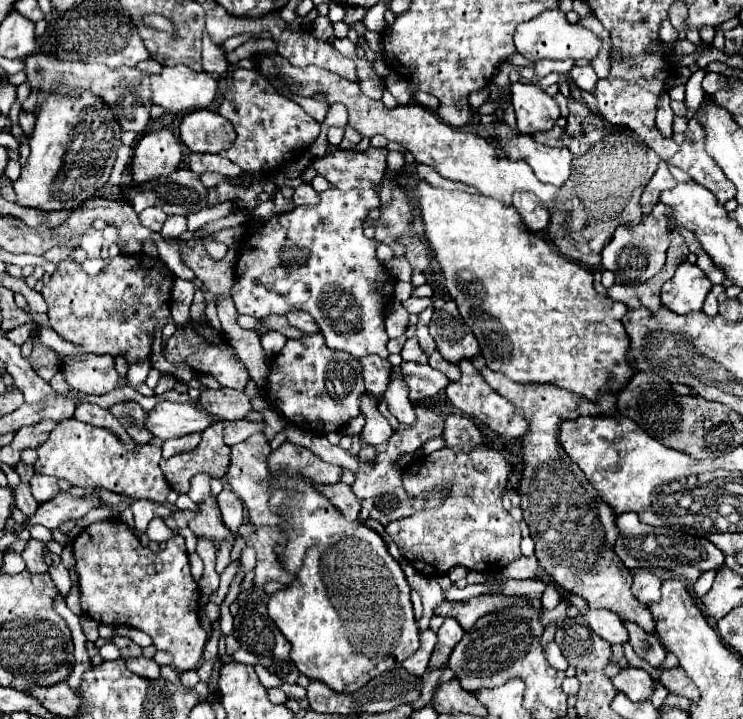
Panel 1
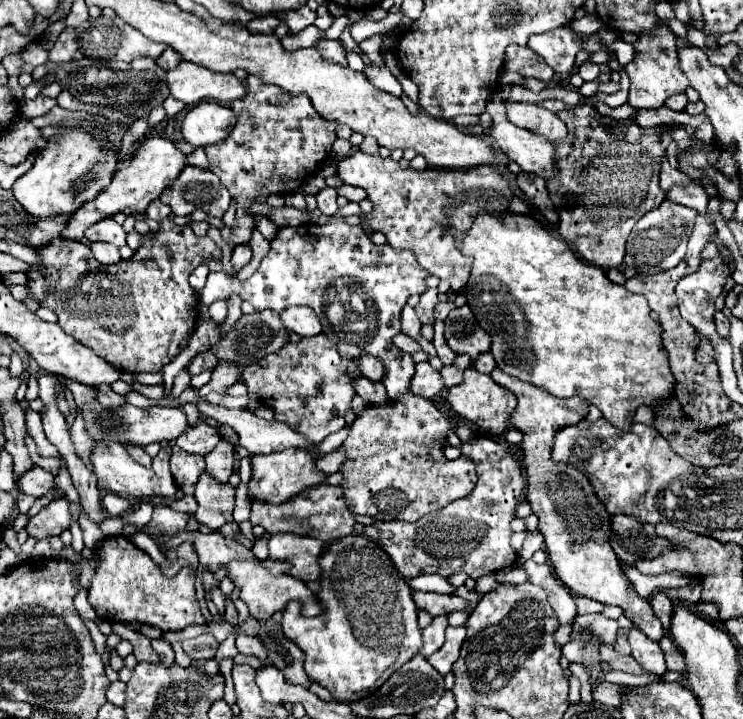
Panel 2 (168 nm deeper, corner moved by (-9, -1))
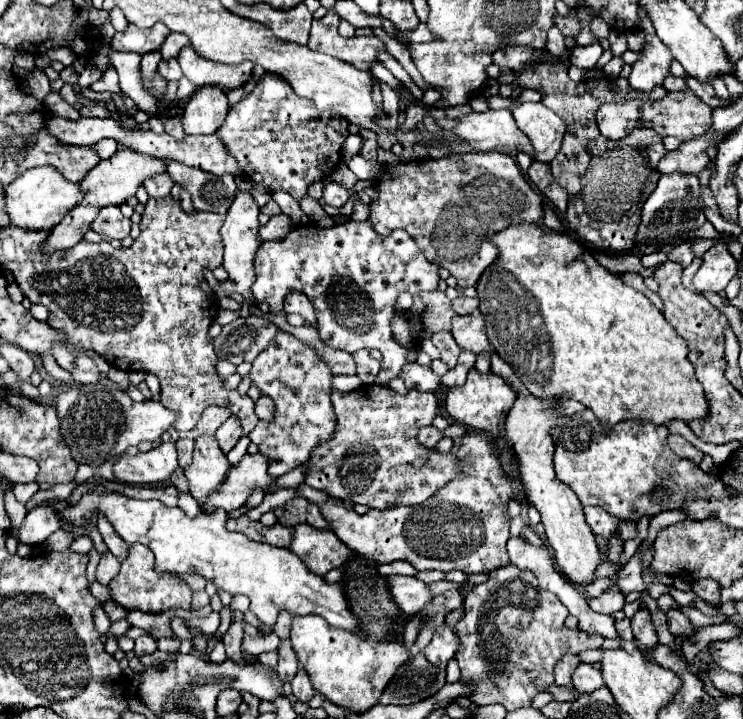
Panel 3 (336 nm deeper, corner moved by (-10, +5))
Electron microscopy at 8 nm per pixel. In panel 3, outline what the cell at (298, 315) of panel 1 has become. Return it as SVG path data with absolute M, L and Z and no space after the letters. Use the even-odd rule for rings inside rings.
M288 292L284 298L284 312L286 314L300 314L306 324L312 324L316 320L316 310L312 308L312 302L302 292Z

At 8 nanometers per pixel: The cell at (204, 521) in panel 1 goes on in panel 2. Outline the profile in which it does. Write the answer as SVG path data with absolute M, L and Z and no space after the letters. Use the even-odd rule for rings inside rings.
M201 474L199 482L195 484L195 500L199 504L195 520L199 524L217 530L233 520L231 512L235 504L235 490L229 484L221 484L209 474Z

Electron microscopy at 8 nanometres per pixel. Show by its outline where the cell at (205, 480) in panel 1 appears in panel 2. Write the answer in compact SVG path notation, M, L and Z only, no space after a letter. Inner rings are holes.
M221 440L211 454L205 456L207 468L205 472L211 474L217 482L227 482L233 474L233 462L235 462L235 450L229 442Z

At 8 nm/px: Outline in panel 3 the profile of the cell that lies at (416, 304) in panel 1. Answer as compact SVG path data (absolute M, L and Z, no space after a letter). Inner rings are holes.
M458 296L456 300L452 300L452 308L456 310L456 314L460 316L468 316L478 308L478 298L466 298L466 296Z

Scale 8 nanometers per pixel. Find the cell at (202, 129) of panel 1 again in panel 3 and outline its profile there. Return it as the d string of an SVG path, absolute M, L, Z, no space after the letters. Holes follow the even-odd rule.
M198 88L182 116L182 126L186 134L214 134L226 120L228 100L222 88Z

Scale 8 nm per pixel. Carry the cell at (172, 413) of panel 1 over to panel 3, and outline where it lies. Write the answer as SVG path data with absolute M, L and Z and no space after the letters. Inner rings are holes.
M72 384L56 396L56 412L60 416L60 432L64 436L64 442L68 442L72 458L78 464L90 464L94 468L102 466L104 460L118 458L128 446L138 446L144 440L158 440L176 420L176 412L164 408L160 402L134 402L126 392L102 388L102 384Z

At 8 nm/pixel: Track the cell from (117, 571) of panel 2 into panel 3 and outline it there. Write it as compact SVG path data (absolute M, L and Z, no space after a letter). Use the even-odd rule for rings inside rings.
M132 544L128 558L122 562L120 572L110 584L112 600L122 604L126 610L140 610L140 612L176 612L176 610L190 610L192 590L188 584L174 576L174 574L158 574L154 570L154 554L148 546Z

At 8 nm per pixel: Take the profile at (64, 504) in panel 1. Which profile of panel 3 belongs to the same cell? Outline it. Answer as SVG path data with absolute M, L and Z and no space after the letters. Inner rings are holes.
M36 506L26 514L16 536L22 544L36 546L36 544L42 544L60 526L62 526L62 522L50 506Z

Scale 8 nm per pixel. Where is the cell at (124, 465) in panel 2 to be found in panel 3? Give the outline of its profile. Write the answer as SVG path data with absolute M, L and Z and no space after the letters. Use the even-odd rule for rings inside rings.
M166 442L150 452L140 452L136 456L120 456L120 460L114 464L114 474L116 474L116 480L124 484L158 484L158 482L170 480L170 474L176 468L178 468L178 460L176 460L174 442Z

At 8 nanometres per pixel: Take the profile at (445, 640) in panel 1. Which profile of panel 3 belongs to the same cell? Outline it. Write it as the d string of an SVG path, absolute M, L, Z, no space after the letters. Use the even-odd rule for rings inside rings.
M446 624L436 628L436 636L432 636L432 642L424 648L424 656L430 664L436 664L438 668L446 668L448 660L454 658L458 650L458 636L454 630L450 630Z

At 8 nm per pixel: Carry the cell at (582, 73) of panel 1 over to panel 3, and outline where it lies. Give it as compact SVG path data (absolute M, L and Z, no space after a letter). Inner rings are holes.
M594 42L594 44L588 44L588 46L576 46L572 52L570 52L570 56L568 56L568 60L570 60L570 64L572 66L578 66L578 68L594 68L596 66L596 62L598 62L598 58L602 56L602 46L598 44L598 42Z

